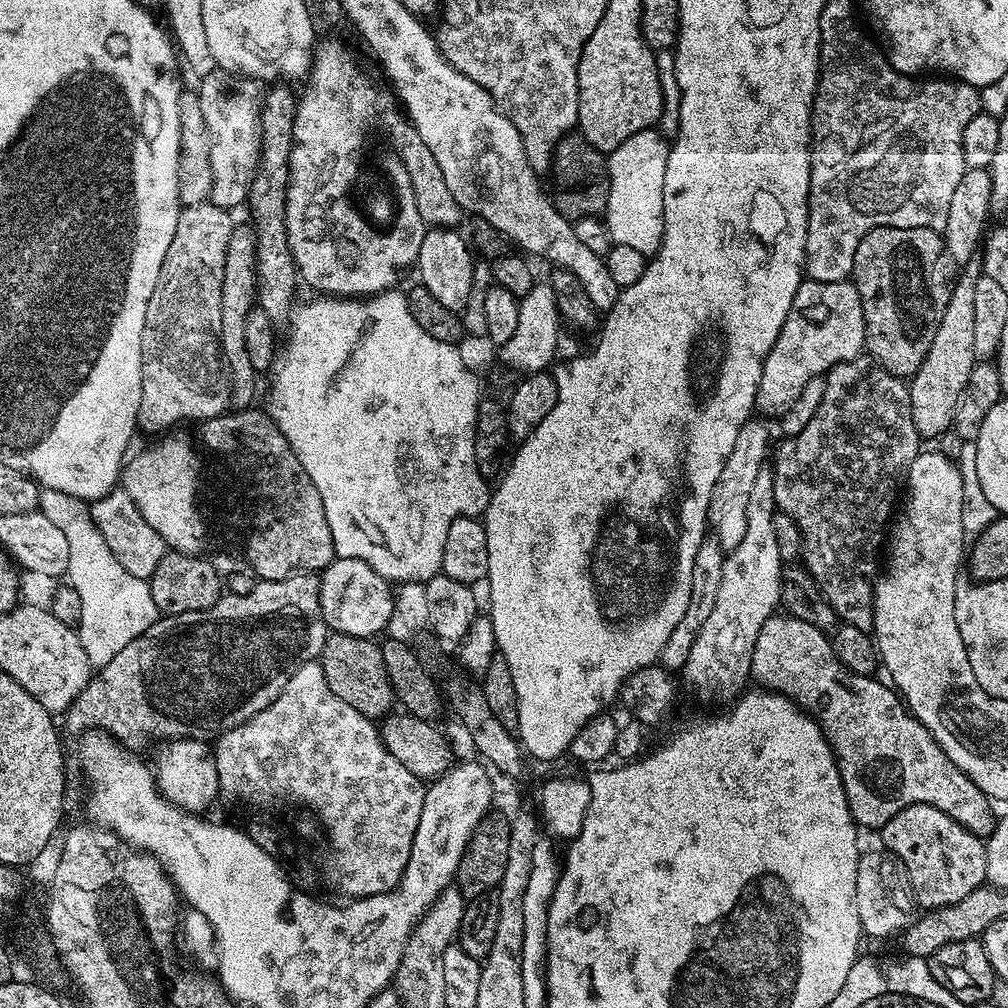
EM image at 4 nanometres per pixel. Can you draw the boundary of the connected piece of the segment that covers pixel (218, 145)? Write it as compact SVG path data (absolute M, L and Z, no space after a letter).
M217 70L199 81L198 91L202 102L202 114L210 130L210 166L214 170L214 186L211 203L219 208L236 210L248 198L252 180L261 165L262 89L255 79Z

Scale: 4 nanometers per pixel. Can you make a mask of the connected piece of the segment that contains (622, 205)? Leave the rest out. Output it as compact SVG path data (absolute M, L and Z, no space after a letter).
M649 130L626 138L622 146L606 156L610 194L602 219L612 235L613 244L630 246L630 250L638 250L646 258L655 256L662 242L662 186L666 178L669 147L669 141L659 131Z

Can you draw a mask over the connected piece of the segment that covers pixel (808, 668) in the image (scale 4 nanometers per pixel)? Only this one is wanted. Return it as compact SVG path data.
M774 614L762 626L762 630L758 630L758 638L754 638L754 658L752 659L750 676L753 681L757 680L760 683L757 685L761 689L787 696L803 711L807 712L813 720L818 722L818 726L824 731L824 736L828 740L828 745L832 747L832 753L836 755L836 765L842 774L842 786L846 790L846 802L850 806L850 814L855 818L857 825L861 829L873 828L873 830L879 830L883 828L886 822L890 822L890 818L894 818L894 814L898 814L911 804L929 804L934 806L938 810L942 810L950 818L954 818L954 822L958 822L963 828L970 830L974 835L981 838L986 838L996 829L997 817L995 815L992 816L993 801L988 799L985 792L978 790L978 786L974 786L971 778L962 770L958 770L958 766L954 766L954 762L950 762L950 758L944 753L942 746L938 746L938 742L930 734L930 730L926 726L922 726L922 722L918 722L918 718L908 711L895 688L889 686L883 679L881 679L882 681L876 680L877 677L875 675L863 676L862 674L854 674L836 657L833 641L825 629L818 626L810 626L810 622L800 620L797 616Z

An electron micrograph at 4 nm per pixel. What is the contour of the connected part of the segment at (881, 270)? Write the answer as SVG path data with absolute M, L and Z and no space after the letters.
M875 228L858 242L850 280L862 298L864 347L867 355L879 360L890 374L913 377L930 350L952 292L948 284L944 285L943 278L936 276L940 259L945 256L943 235L929 228Z

